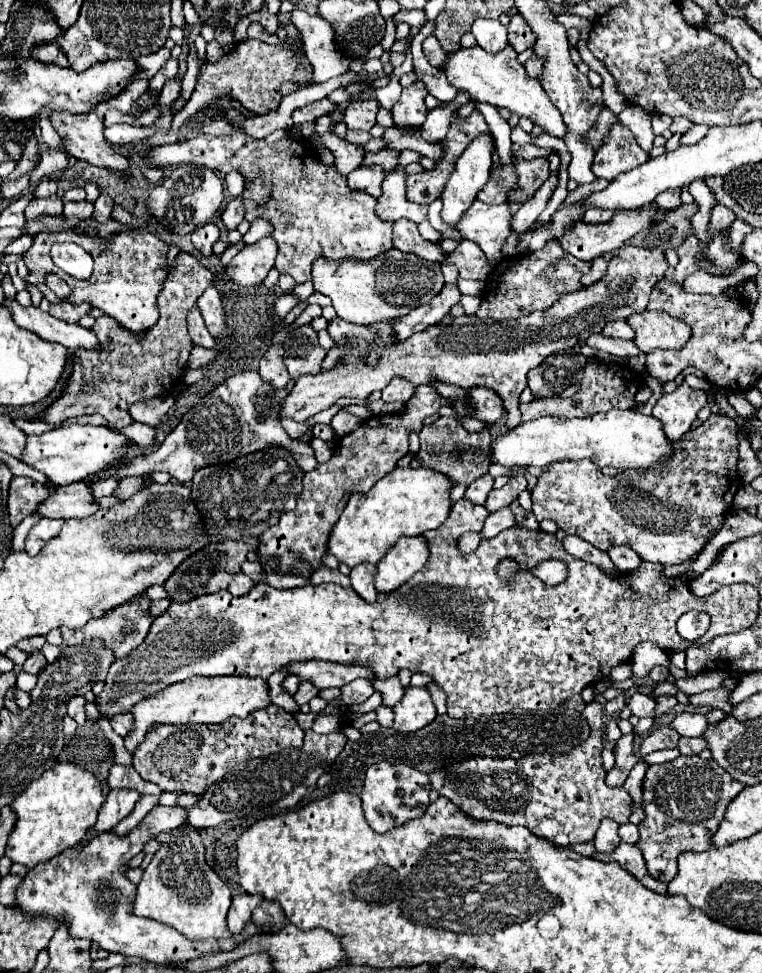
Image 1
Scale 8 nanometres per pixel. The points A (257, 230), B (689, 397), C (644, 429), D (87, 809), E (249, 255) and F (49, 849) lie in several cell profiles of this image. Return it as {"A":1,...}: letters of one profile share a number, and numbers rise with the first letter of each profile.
{"A":1,"B":2,"C":3,"D":4,"E":5,"F":4}

